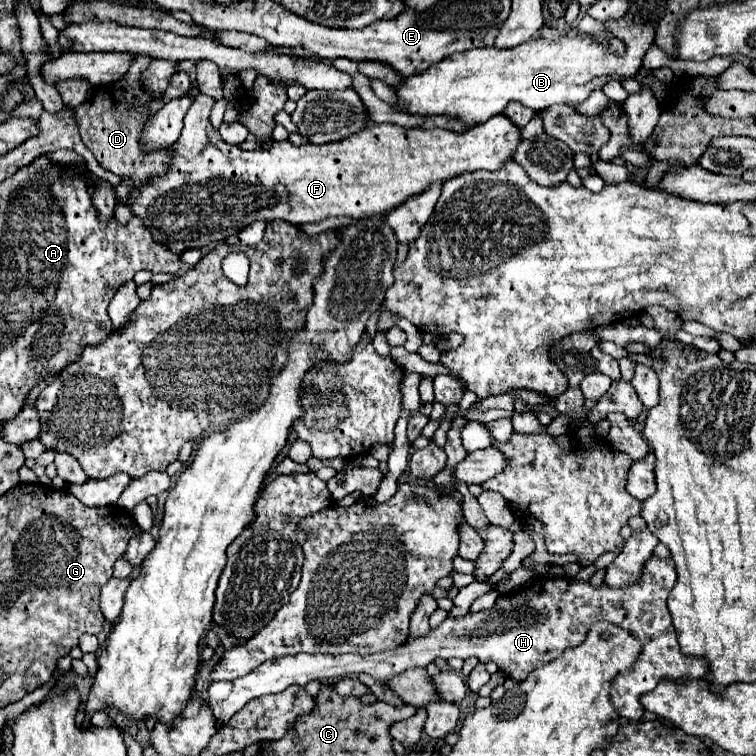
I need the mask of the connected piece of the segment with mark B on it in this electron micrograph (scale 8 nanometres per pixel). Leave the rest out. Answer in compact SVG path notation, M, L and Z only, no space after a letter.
M619 18L611 24L605 22L605 28L609 30L611 36L617 36L627 44L625 56L615 54L609 48L605 36L595 36L599 42L591 42L591 34L585 34L581 38L565 36L559 42L547 42L547 40L533 38L533 40L519 44L515 48L509 48L509 50L473 48L467 52L451 54L451 56L447 56L447 60L441 60L439 64L433 64L431 68L427 68L427 72L405 78L403 84L399 88L395 88L393 108L407 112L411 116L425 118L425 120L445 116L445 118L455 118L465 126L479 126L479 124L487 122L491 116L501 114L505 110L507 102L511 102L511 100L519 100L521 104L525 104L533 110L545 110L553 104L575 106L575 104L583 102L589 96L589 92L599 90L607 80L611 80L611 78L621 80L627 76L635 76L641 68L641 60L647 52L647 48L655 40L655 24L635 24L631 18Z

